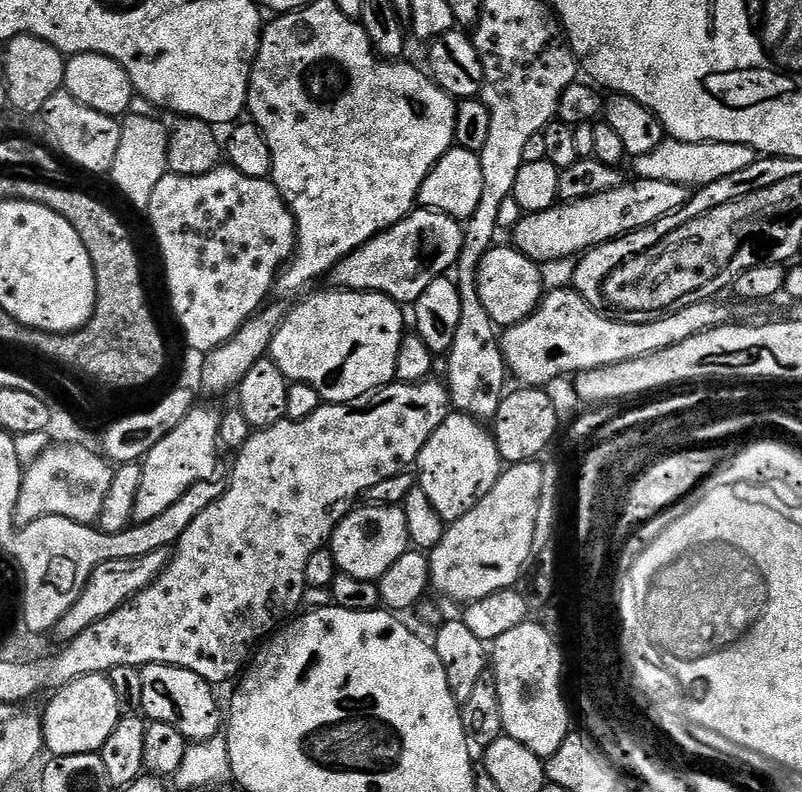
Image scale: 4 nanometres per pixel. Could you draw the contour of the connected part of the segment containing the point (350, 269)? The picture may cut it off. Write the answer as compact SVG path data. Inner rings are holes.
M420 208L409 212L405 220L398 221L393 228L378 233L370 242L366 242L358 250L354 250L342 262L332 267L330 280L337 289L345 292L377 292L388 296L401 306L415 305L416 300L430 286L432 280L451 273L456 266L456 259L462 250L464 229L461 221L441 212L432 212L428 208Z

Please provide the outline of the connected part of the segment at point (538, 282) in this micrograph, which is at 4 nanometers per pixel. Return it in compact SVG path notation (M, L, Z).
M493 246L482 258L476 271L478 294L482 298L482 306L486 306L486 314L501 328L513 328L522 322L539 306L546 295L544 276L541 265L526 258L514 247Z

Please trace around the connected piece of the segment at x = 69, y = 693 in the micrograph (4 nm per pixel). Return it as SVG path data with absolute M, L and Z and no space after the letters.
M90 674L70 682L64 688L57 688L51 693L52 701L42 711L44 725L44 748L52 756L70 754L99 753L106 738L114 734L122 713L118 706L118 694L110 686L107 675Z

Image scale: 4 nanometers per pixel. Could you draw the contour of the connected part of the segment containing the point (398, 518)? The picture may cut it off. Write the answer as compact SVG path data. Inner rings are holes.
M367 506L368 508L357 507L355 510L348 513L344 517L344 521L332 531L332 538L330 541L330 551L332 556L336 560L336 567L340 572L350 574L354 578L362 578L363 580L374 580L379 581L382 574L386 574L386 570L390 570L390 566L394 566L394 562L398 562L398 558L402 558L404 552L409 551L410 541L408 538L408 527L406 526L406 514L404 513L403 507L400 506Z

